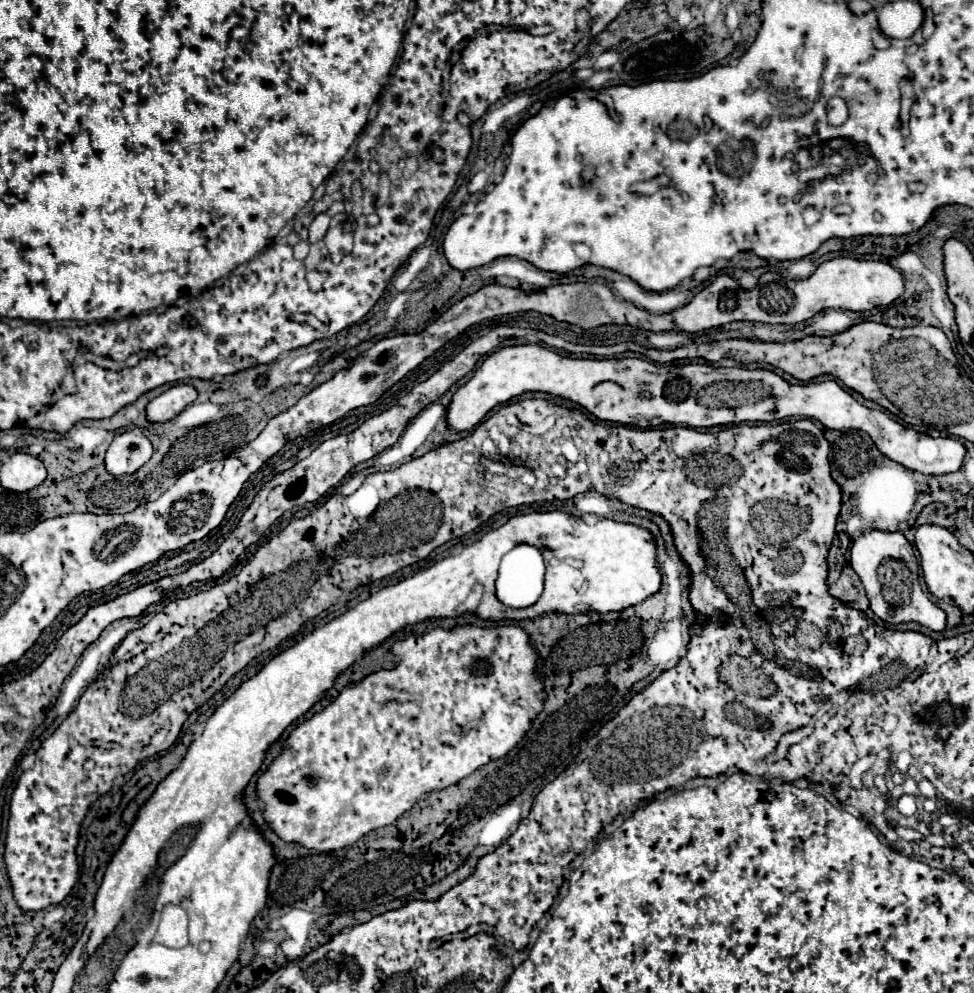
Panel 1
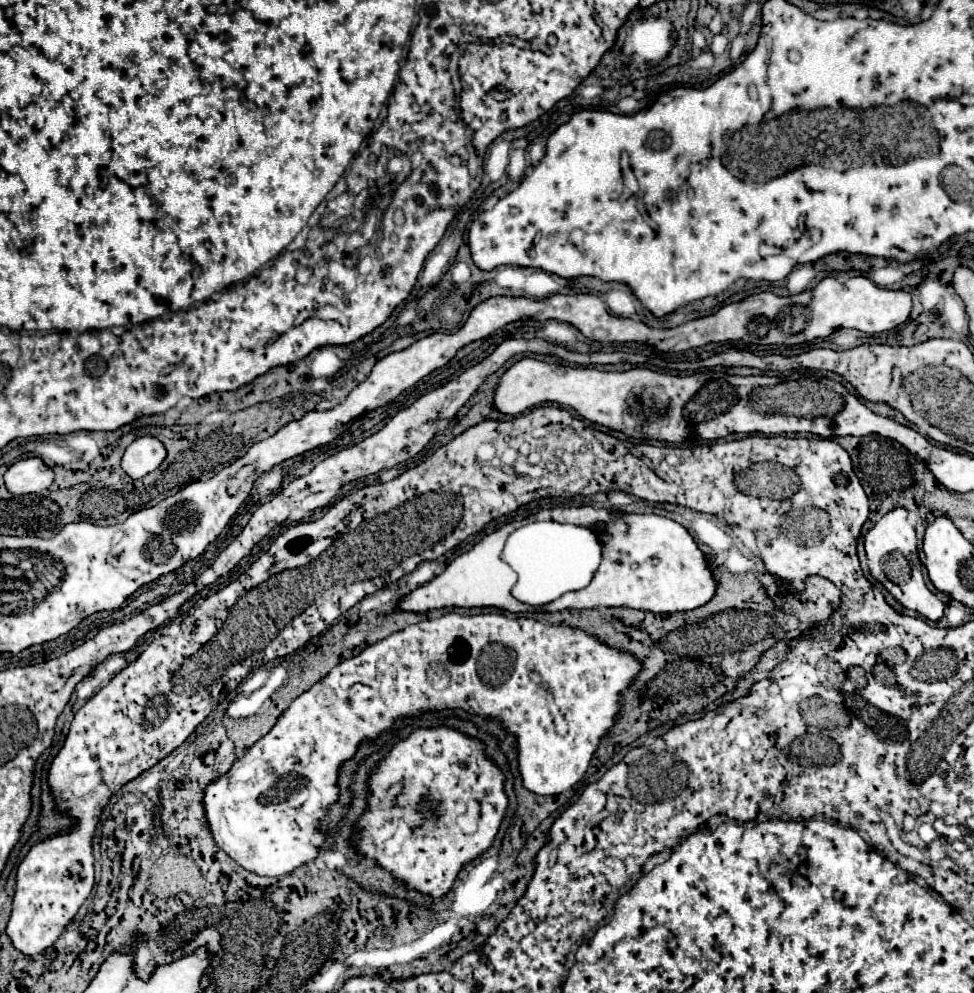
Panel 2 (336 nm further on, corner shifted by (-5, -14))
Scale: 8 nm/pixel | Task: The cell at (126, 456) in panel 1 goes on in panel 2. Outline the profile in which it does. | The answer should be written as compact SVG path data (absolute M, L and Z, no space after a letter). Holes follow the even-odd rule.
M142 436L136 438L124 452L122 456L122 470L138 480L150 472L154 472L162 460L166 458L166 450L162 446L160 440L152 438L152 436Z

